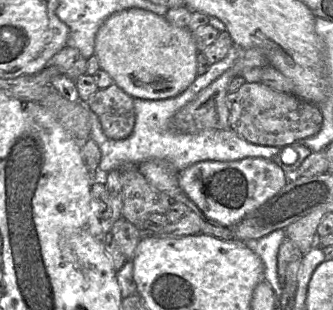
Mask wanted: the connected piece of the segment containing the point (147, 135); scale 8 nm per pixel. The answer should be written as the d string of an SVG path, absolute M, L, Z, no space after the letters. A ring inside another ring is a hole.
M232 47L220 61L212 64L208 70L193 81L181 94L169 99L147 100L134 98L135 125L131 135L122 140L109 139L96 114L89 111L91 133L90 138L98 145L101 152L99 169L101 172L124 169L129 166L154 159L169 163L179 174L180 171L202 161L237 161L244 158L264 158L274 161L282 148L259 146L238 136L232 129L203 129L196 133L180 133L169 128L172 117L191 102L204 88L231 68L241 55L241 49Z

